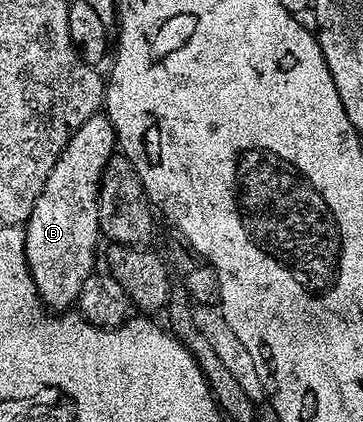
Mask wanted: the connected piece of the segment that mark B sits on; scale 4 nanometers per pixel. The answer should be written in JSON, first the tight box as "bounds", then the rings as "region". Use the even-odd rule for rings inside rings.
{"bounds":[24,113,117,309],"region":[[[97,113],[90,116],[82,126],[70,137],[66,149],[54,161],[54,169],[50,177],[46,177],[46,185],[42,185],[42,193],[38,201],[34,201],[34,209],[30,213],[24,227],[26,237],[26,261],[32,274],[36,291],[44,306],[49,309],[68,309],[80,298],[80,290],[85,281],[97,270],[98,251],[96,246],[102,243],[100,222],[98,221],[98,197],[100,196],[100,174],[106,169],[110,157],[117,146],[116,134],[107,114]]]}

